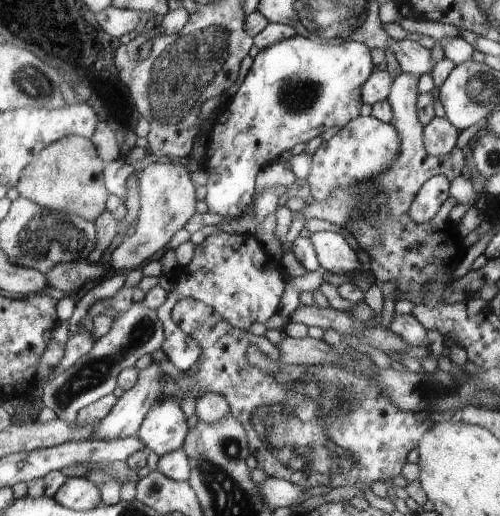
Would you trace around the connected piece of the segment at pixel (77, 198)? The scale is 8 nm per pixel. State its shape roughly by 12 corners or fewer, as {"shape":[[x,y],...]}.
{"shape":[[91,139],[40,150],[21,198],[94,223],[105,211],[105,162]]}

